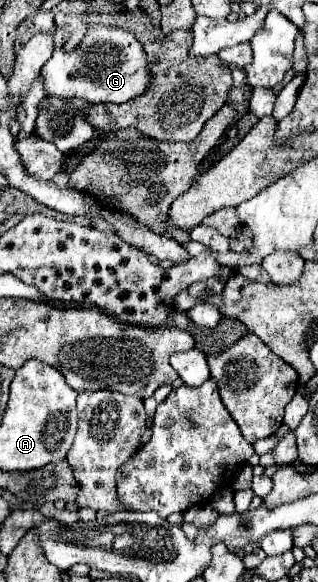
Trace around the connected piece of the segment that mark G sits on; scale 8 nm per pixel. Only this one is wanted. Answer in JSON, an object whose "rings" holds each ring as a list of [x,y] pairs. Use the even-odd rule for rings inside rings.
{"rings":[[[90,25],[78,47],[80,49],[74,49],[70,53],[64,49],[56,49],[48,59],[48,63],[42,67],[44,89],[48,95],[78,97],[78,99],[86,99],[88,103],[126,103],[134,97],[140,97],[142,91],[148,89],[150,85],[148,59],[142,43],[130,31],[124,31],[120,27],[108,27],[108,25]]]}

